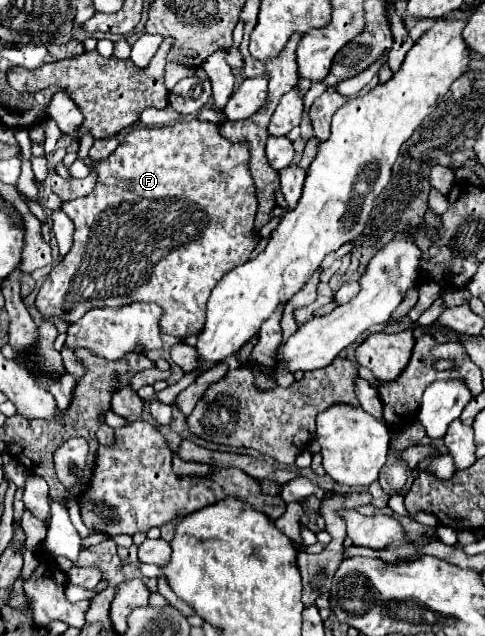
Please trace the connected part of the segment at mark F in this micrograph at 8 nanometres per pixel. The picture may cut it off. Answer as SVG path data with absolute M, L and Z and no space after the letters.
M188 120L188 122L178 122L174 126L164 126L164 128L132 128L126 134L124 142L116 148L116 152L112 152L106 160L102 160L96 166L98 182L96 182L94 192L84 198L64 202L64 206L62 206L62 210L74 220L76 232L74 232L74 244L72 244L70 252L54 266L54 270L48 274L48 278L40 286L36 306L38 306L40 314L44 316L44 320L52 318L52 320L76 322L90 308L102 308L102 306L120 308L120 306L126 306L132 302L156 302L162 308L160 330L164 334L182 338L182 336L200 332L206 322L206 302L210 298L210 292L214 290L214 286L220 282L220 278L228 270L232 270L240 264L246 264L250 260L254 246L256 246L256 240L252 238L252 230L254 230L254 216L258 212L258 198L256 198L254 178L248 172L248 162L250 162L248 144L244 144L244 142L234 144L234 142L222 138L218 134L214 122Z

